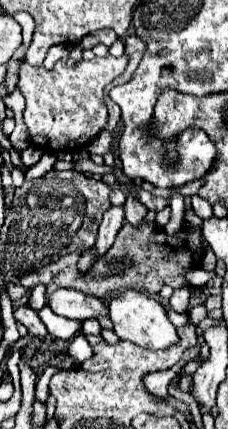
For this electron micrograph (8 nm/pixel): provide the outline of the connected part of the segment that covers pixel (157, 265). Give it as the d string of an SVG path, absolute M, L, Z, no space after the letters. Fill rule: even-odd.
M186 219L184 225L176 231L176 235L166 235L166 231L158 227L154 221L142 221L138 227L126 221L124 227L118 231L114 245L102 257L98 257L98 261L90 267L90 271L82 273L78 269L78 259L82 257L82 253L76 251L74 255L64 255L56 263L50 263L50 267L44 267L36 273L22 277L20 285L34 287L38 283L48 285L52 281L58 287L76 289L82 293L96 295L100 299L110 299L112 295L120 295L122 291L128 289L144 291L146 295L158 297L164 285L170 285L172 289L190 287L184 275L188 269L202 265L202 257L206 251L208 251L208 243L202 237L202 229L190 227Z

